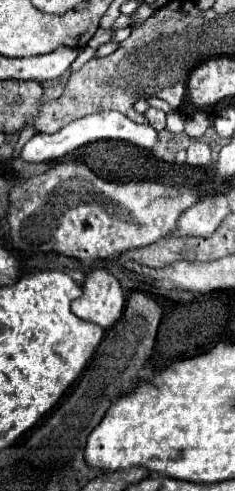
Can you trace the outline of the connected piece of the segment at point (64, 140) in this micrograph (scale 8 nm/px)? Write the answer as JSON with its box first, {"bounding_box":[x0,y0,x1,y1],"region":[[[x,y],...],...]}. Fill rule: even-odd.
{"bounding_box":[21,112,157,162],"region":[[[99,112],[99,114],[91,114],[91,116],[85,116],[81,120],[75,120],[71,124],[67,124],[63,130],[59,130],[57,134],[35,134],[21,150],[21,158],[25,162],[47,162],[47,160],[55,160],[55,158],[61,158],[65,156],[67,152],[83,146],[83,144],[89,144],[89,142],[95,142],[95,140],[129,140],[145,150],[151,150],[157,142],[157,132],[149,126],[149,124],[137,124],[137,122],[131,122],[127,116],[119,114],[119,112]]]}

